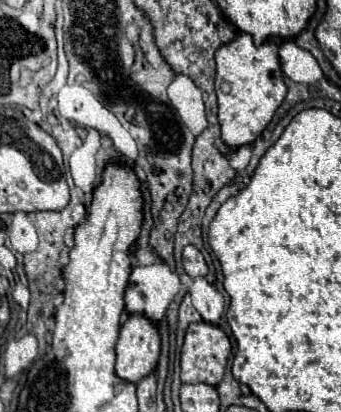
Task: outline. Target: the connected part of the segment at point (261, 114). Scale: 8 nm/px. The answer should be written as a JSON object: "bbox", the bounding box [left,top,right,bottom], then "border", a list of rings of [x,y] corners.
{"bbox":[215,35,287,147],"border":[[[237,35],[231,43],[223,45],[215,53],[217,61],[217,77],[215,77],[215,93],[219,99],[219,125],[221,139],[227,147],[241,147],[253,143],[265,127],[271,123],[275,111],[285,99],[287,85],[283,81],[283,71],[279,67],[277,41],[267,41],[265,45],[255,47],[251,35]]]}

